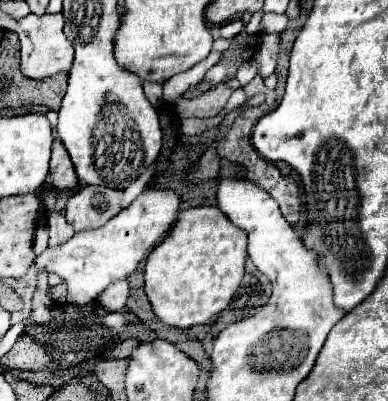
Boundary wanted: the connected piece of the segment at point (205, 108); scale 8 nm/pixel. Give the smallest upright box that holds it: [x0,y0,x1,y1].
[176,84,232,118]

